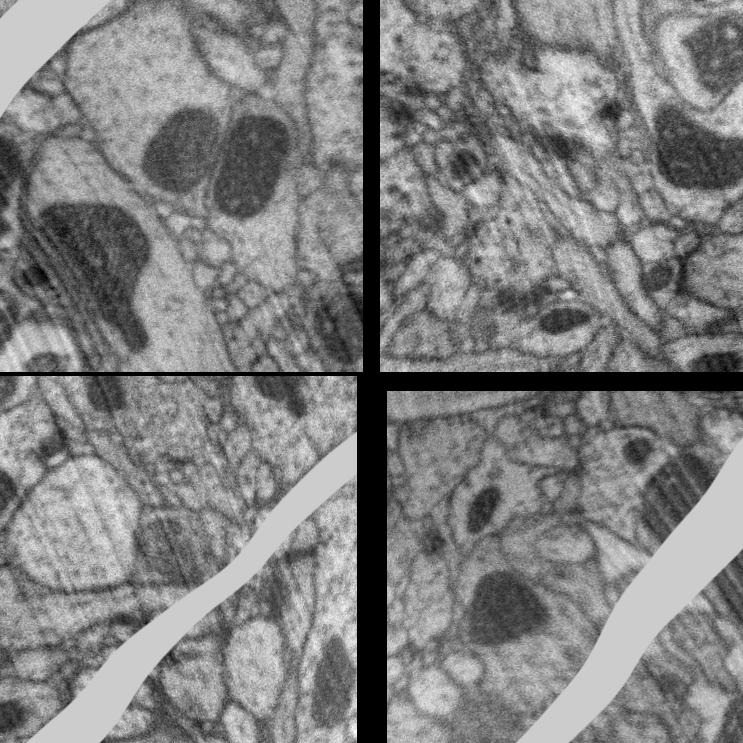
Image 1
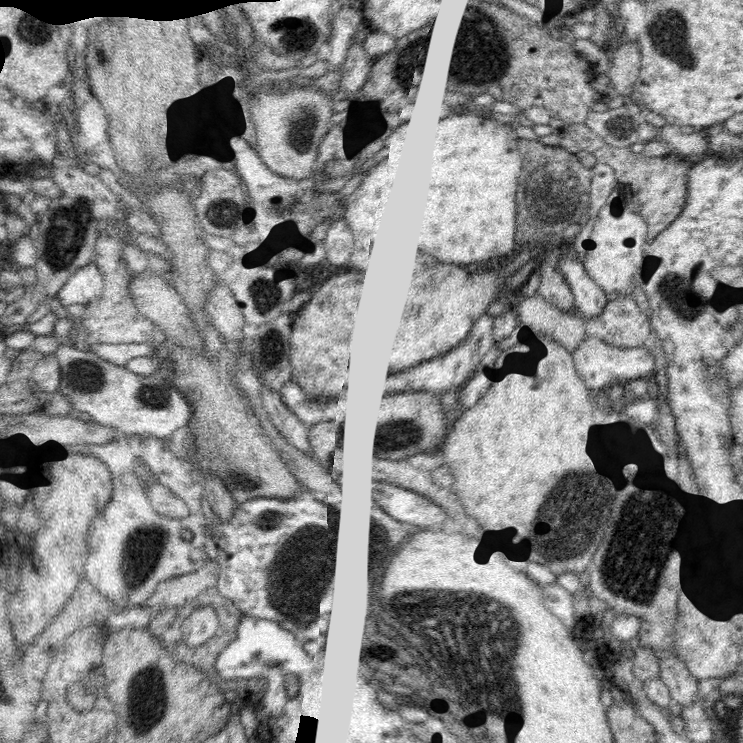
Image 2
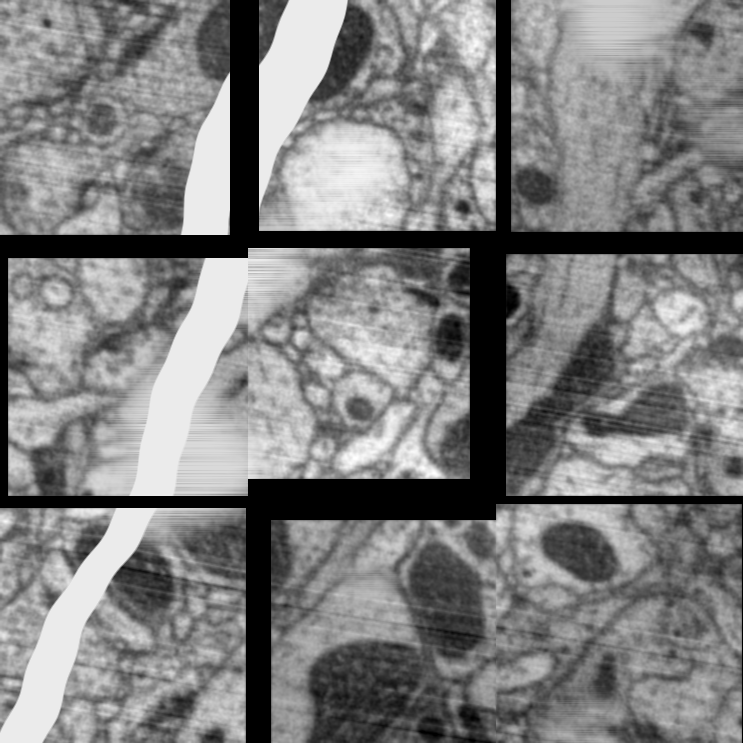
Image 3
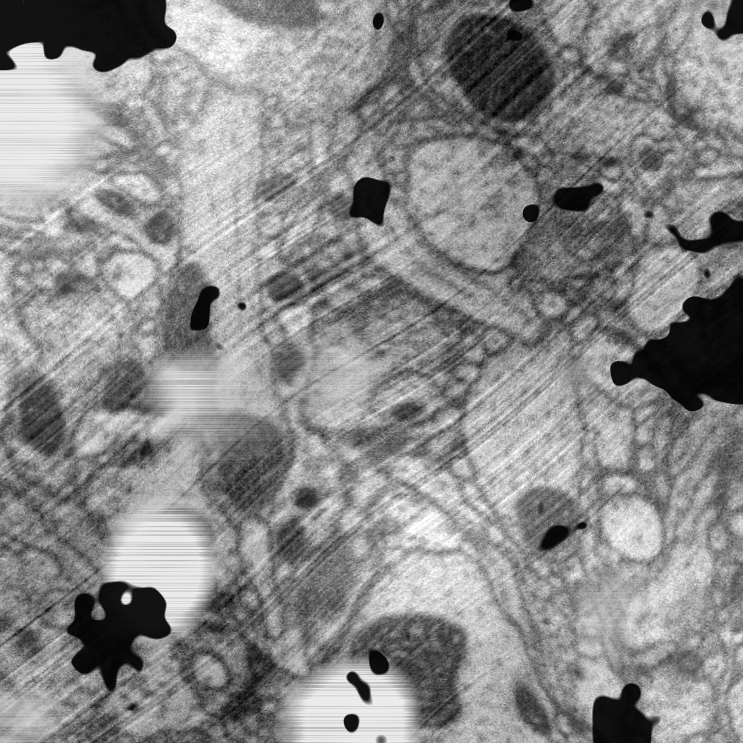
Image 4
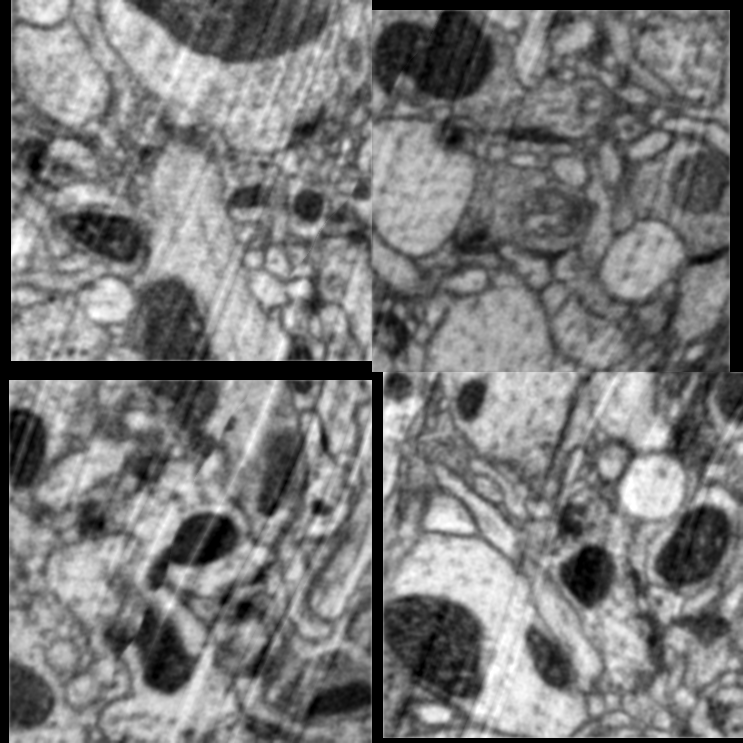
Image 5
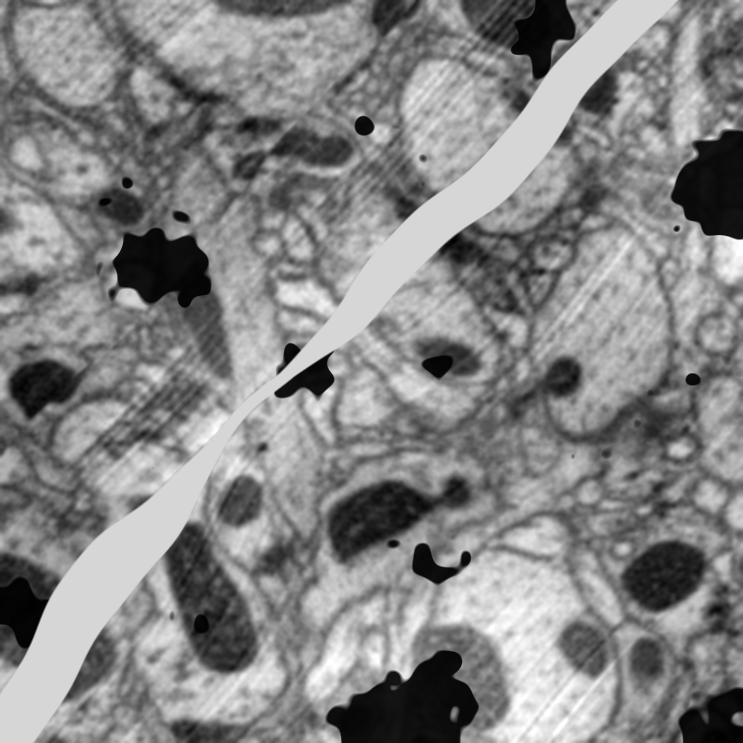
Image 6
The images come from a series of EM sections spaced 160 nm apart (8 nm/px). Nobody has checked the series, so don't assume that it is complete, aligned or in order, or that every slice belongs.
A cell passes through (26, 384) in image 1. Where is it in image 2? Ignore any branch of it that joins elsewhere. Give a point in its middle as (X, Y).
(290, 122)

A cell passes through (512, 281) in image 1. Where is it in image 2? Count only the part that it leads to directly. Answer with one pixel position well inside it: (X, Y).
(112, 320)

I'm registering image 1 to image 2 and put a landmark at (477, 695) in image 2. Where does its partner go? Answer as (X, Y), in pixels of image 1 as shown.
(97, 314)

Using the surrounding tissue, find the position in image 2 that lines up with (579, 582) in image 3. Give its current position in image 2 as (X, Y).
(157, 585)

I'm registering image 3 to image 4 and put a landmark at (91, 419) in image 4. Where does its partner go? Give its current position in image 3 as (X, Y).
(690, 450)

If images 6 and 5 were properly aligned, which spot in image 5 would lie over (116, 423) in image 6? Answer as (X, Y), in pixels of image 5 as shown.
(75, 504)

